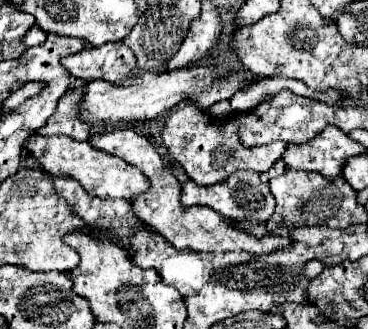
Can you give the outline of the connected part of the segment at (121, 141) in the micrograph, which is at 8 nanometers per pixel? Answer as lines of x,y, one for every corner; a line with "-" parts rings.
115,128
115,130
105,130
105,132
97,132
89,138
89,144
95,150
107,152
111,156
117,156
121,160
125,160
127,164
139,168
143,172
143,176
149,180
149,190
133,196
129,202
133,206
135,216
149,224
153,230
161,232
173,246
177,248
191,248
195,252
233,252
233,250
245,250
245,252
275,252
277,248
283,248
285,244
289,244
289,240
279,238
279,236
267,236
265,240
257,240
249,234
237,232
233,226
227,224
227,220
219,214
213,212
205,206
183,206
179,202
179,194
181,194
181,184
179,180
165,168
161,156
157,154
157,150
151,146
151,142
143,136
139,136
135,130
131,128

